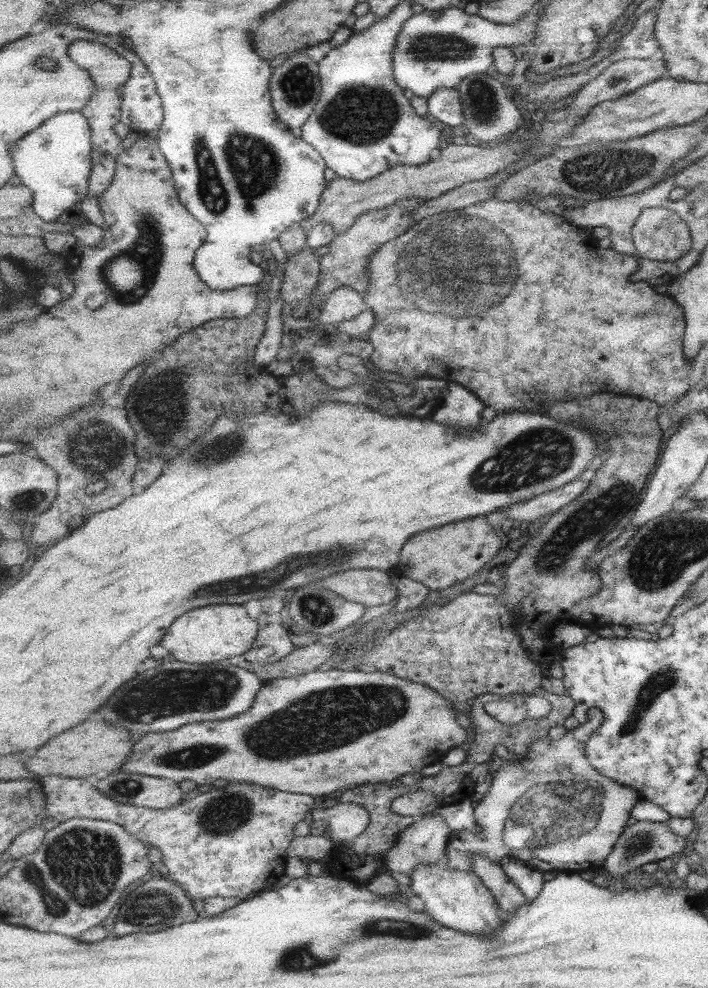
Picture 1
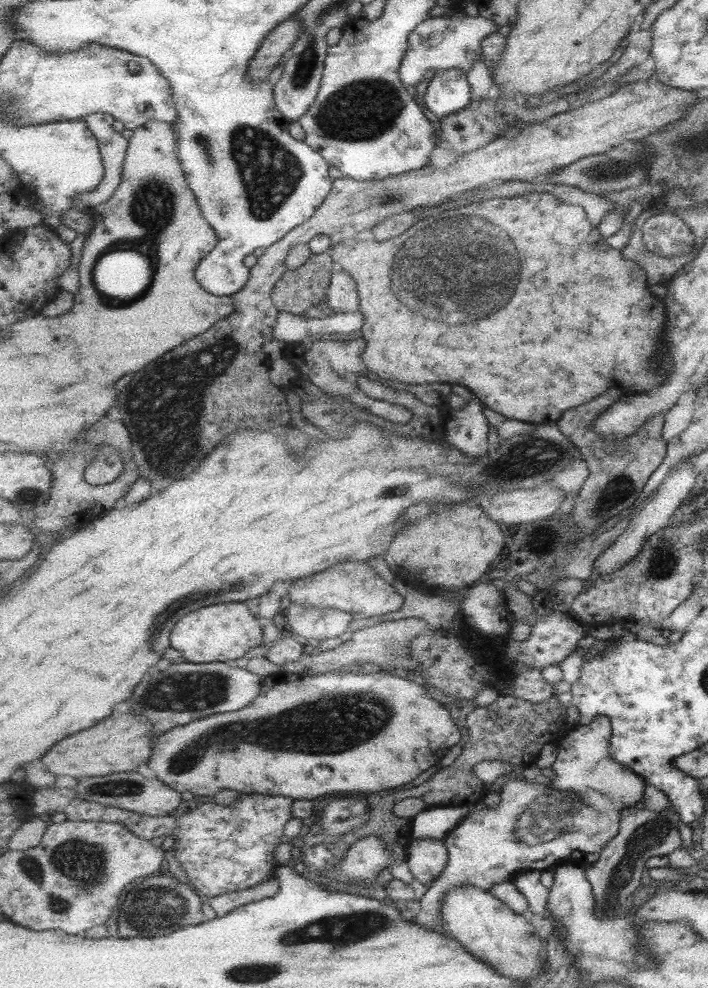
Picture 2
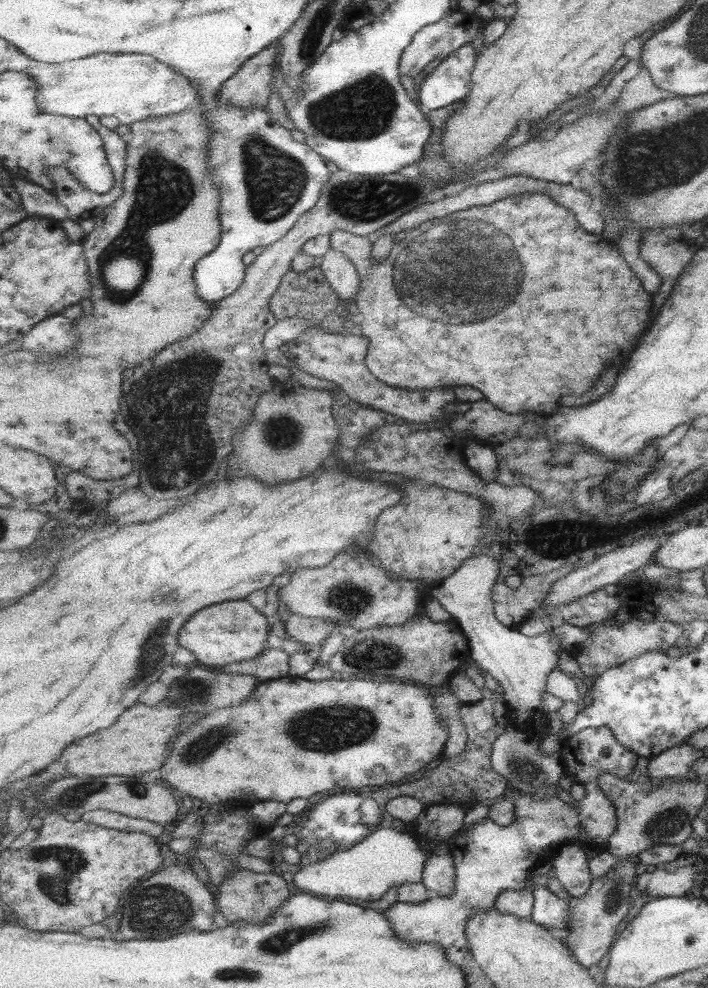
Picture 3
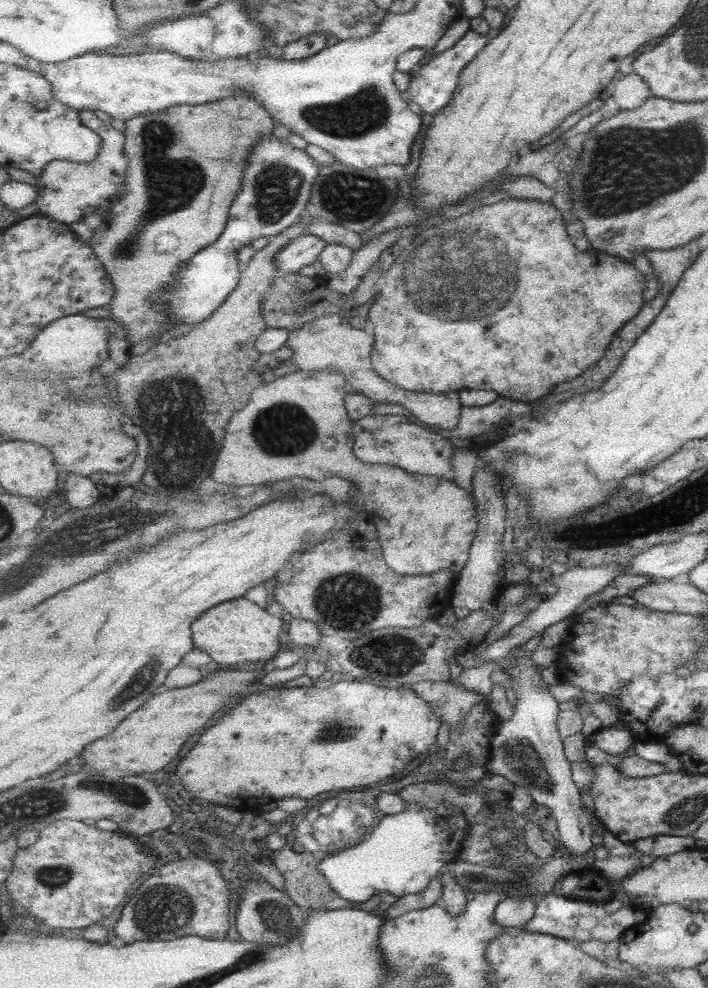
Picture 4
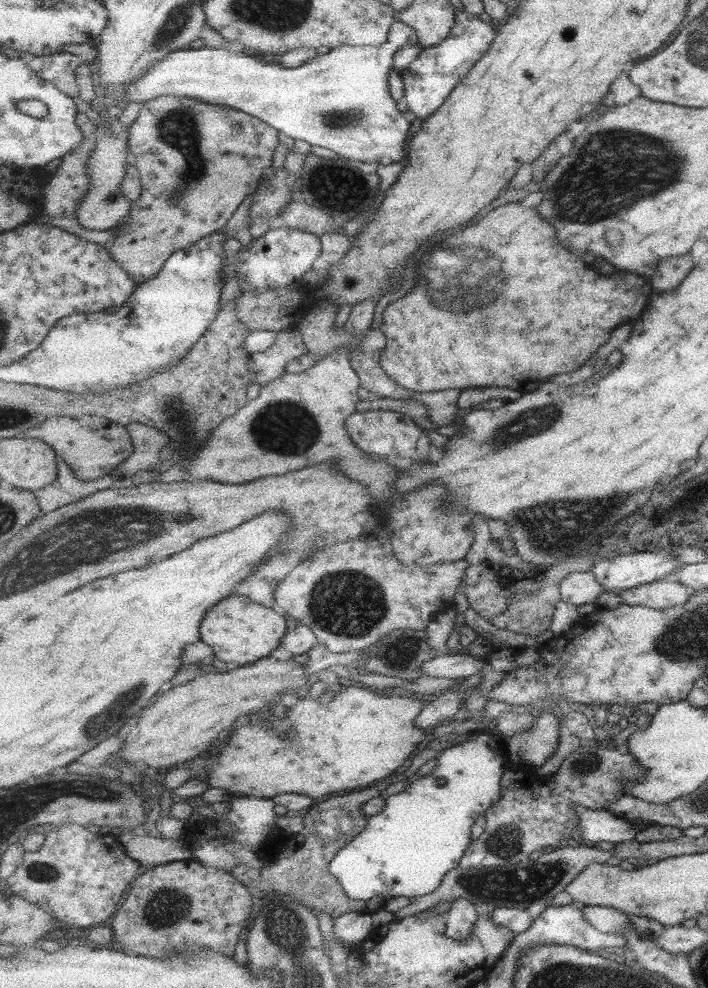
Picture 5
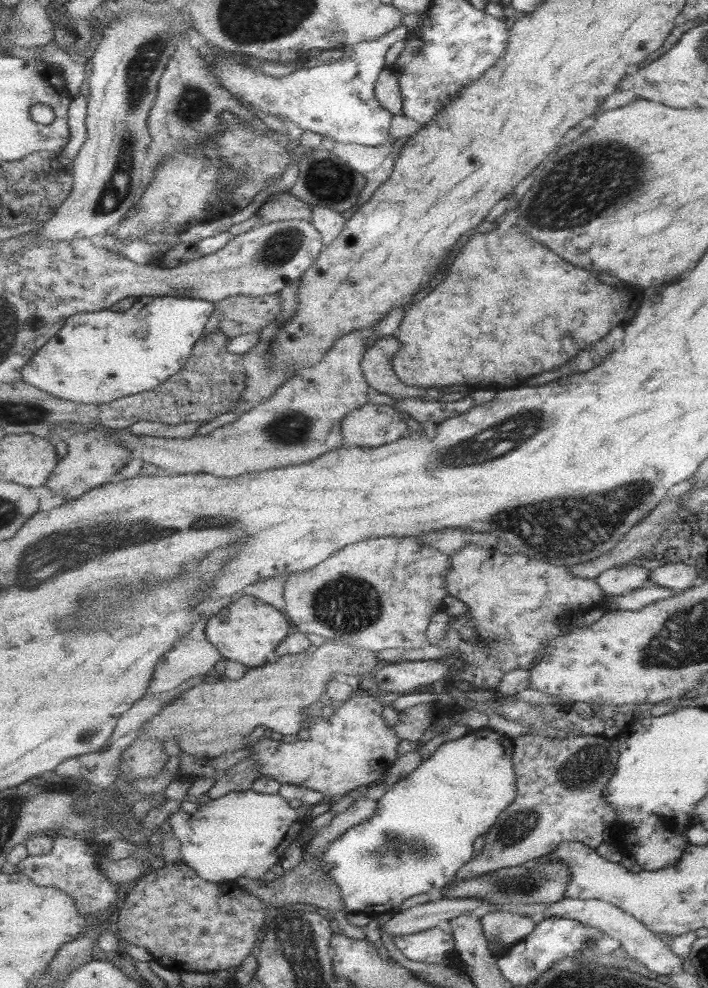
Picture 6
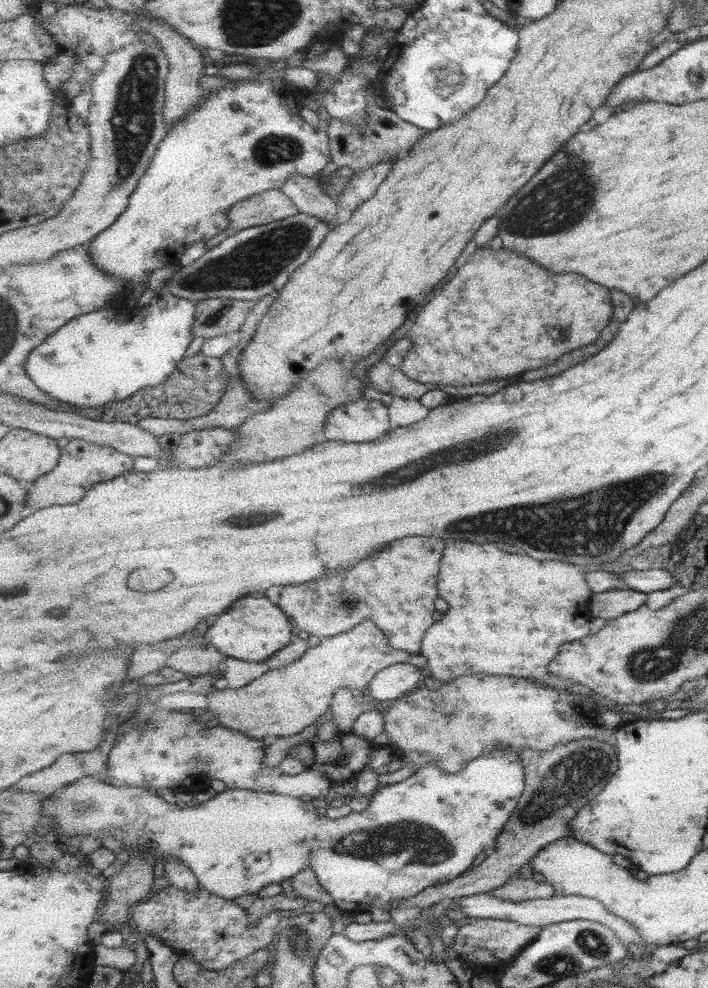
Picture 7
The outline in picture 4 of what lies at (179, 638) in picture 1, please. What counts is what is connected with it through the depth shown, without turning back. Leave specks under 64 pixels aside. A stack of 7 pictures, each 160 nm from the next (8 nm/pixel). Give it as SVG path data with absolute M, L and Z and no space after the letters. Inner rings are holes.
M239 598L223 602L207 612L203 618L195 622L192 634L195 634L195 646L201 648L213 658L219 666L227 668L252 666L258 661L273 659L279 652L279 647L284 638L281 634L283 620L269 614L267 610L255 604L250 599Z

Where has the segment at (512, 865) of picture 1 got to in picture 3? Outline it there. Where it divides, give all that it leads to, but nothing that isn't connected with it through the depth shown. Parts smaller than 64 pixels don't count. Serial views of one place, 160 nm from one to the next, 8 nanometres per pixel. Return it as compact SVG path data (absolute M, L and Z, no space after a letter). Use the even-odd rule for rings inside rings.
M540 878L540 883L534 887L534 912L529 917L533 922L545 928L567 930L569 920L569 902L567 899L553 894Z

